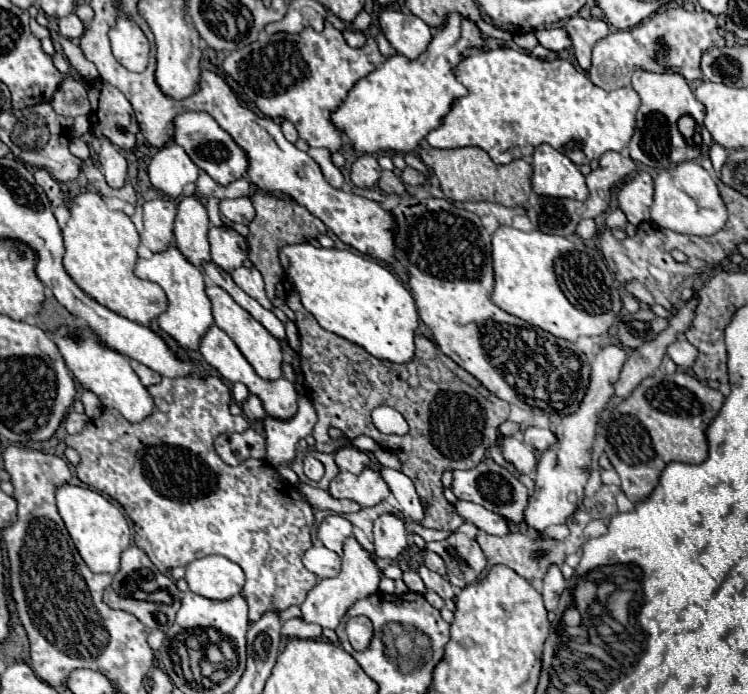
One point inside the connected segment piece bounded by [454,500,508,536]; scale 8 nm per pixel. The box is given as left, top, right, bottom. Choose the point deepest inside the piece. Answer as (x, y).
(478, 515)

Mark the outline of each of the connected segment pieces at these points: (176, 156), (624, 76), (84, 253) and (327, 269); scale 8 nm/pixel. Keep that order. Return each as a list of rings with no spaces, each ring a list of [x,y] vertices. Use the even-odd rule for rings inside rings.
[[[170,142],[154,154],[148,166],[148,174],[154,188],[158,188],[170,198],[176,198],[184,192],[188,184],[198,180],[200,168],[190,160],[182,146]]]
[[[684,8],[660,10],[642,24],[630,30],[618,30],[602,38],[592,50],[592,68],[588,72],[590,80],[604,88],[614,90],[630,84],[632,72],[636,68],[650,72],[678,70],[686,80],[700,80],[700,56],[712,46],[724,46],[724,38],[718,34],[716,16],[710,12],[688,12]]]
[[[84,192],[72,200],[70,220],[62,230],[62,236],[66,246],[66,272],[96,302],[138,324],[148,324],[166,310],[164,290],[156,282],[140,280],[134,274],[134,262],[138,258],[136,250],[140,244],[134,222],[124,212],[110,210],[100,194]]]
[[[310,242],[282,246],[280,264],[300,294],[304,308],[324,330],[364,346],[380,360],[400,364],[414,356],[416,304],[412,294],[384,266],[350,250],[316,248]]]

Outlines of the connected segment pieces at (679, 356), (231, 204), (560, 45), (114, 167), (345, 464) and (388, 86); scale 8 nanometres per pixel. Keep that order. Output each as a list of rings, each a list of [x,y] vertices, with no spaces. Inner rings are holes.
[[[676,340],[668,346],[668,356],[676,362],[678,368],[686,370],[686,368],[692,368],[692,364],[698,356],[698,350],[688,340]]]
[[[248,196],[242,198],[234,198],[234,200],[222,200],[220,202],[220,212],[226,220],[230,222],[242,222],[242,224],[250,224],[256,216],[252,200]]]
[[[540,26],[540,28],[534,30],[534,36],[538,38],[538,42],[542,46],[546,46],[552,52],[562,52],[562,50],[570,48],[570,44],[572,44],[570,36],[564,28],[544,28],[544,26]]]
[[[102,140],[100,152],[98,152],[98,162],[106,176],[108,186],[122,188],[128,178],[128,166],[126,166],[126,158],[122,156],[122,152],[112,142]]]
[[[344,446],[344,448],[340,448],[340,450],[334,454],[334,458],[336,458],[338,468],[344,468],[344,470],[348,470],[348,472],[352,472],[352,474],[360,474],[360,472],[370,464],[370,456],[368,456],[366,452],[360,452],[360,450],[354,448],[354,446]]]
[[[448,14],[426,52],[416,60],[394,54],[366,78],[358,80],[346,100],[332,114],[332,122],[352,138],[358,152],[410,152],[428,132],[442,124],[454,102],[468,94],[466,86],[458,82],[454,70],[464,60],[466,50],[484,46],[486,40],[476,22],[460,14]]]

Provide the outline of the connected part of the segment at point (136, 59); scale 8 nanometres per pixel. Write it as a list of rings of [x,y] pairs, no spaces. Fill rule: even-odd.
[[[118,16],[116,26],[110,30],[114,58],[132,72],[142,72],[148,64],[150,44],[142,30],[126,16]]]

